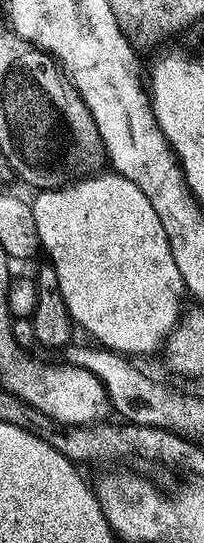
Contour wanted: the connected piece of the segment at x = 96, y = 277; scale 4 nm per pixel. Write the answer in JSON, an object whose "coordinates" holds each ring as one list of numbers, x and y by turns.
{"coordinates":[[100,173,92,175,90,179,80,179,78,183,73,183,69,187,56,187,53,191,39,191,36,199,30,200,33,209,33,221,37,221,37,233,39,234,40,248,49,258,49,266,57,273,57,285,61,289,61,295,65,297,65,303,71,313,72,324,84,327,92,335,96,344,102,345,109,351,118,351,119,354,128,357,135,355,147,355,150,351,158,352,161,344,171,334,176,323,179,322,181,308,184,306,183,295,185,288,183,278,177,269,177,261,173,261,173,249,169,249,169,237,165,237,165,225,161,225,161,217,157,217,157,212,153,210,153,205,149,205,149,197,133,185,125,176,118,173]]}

